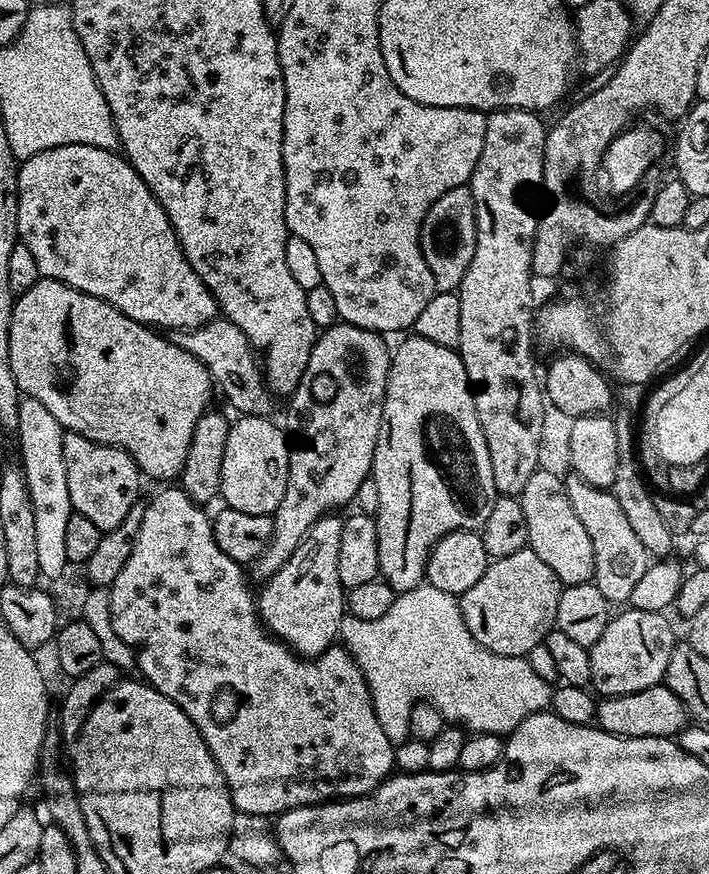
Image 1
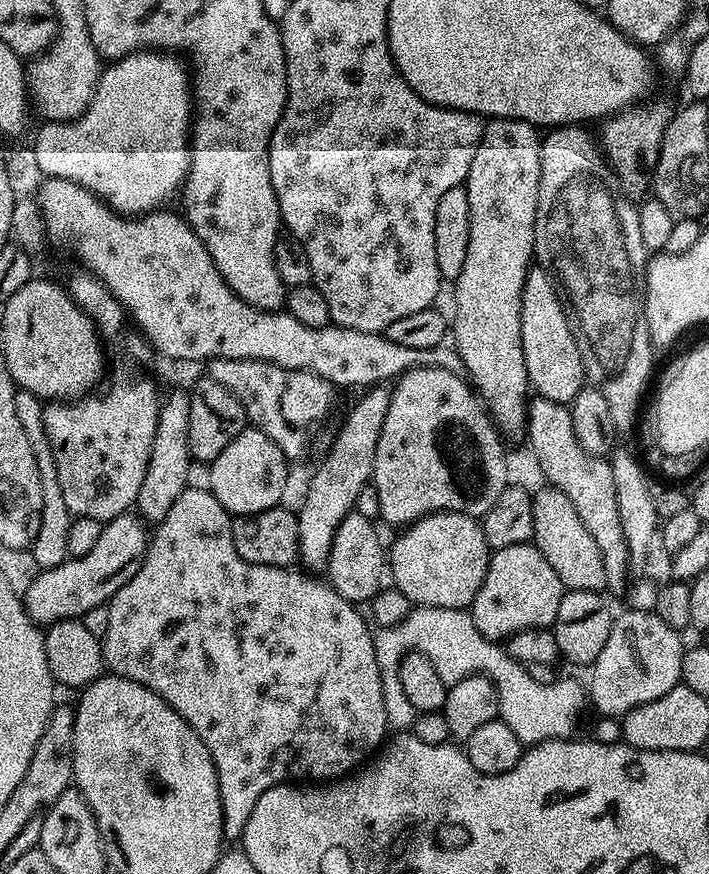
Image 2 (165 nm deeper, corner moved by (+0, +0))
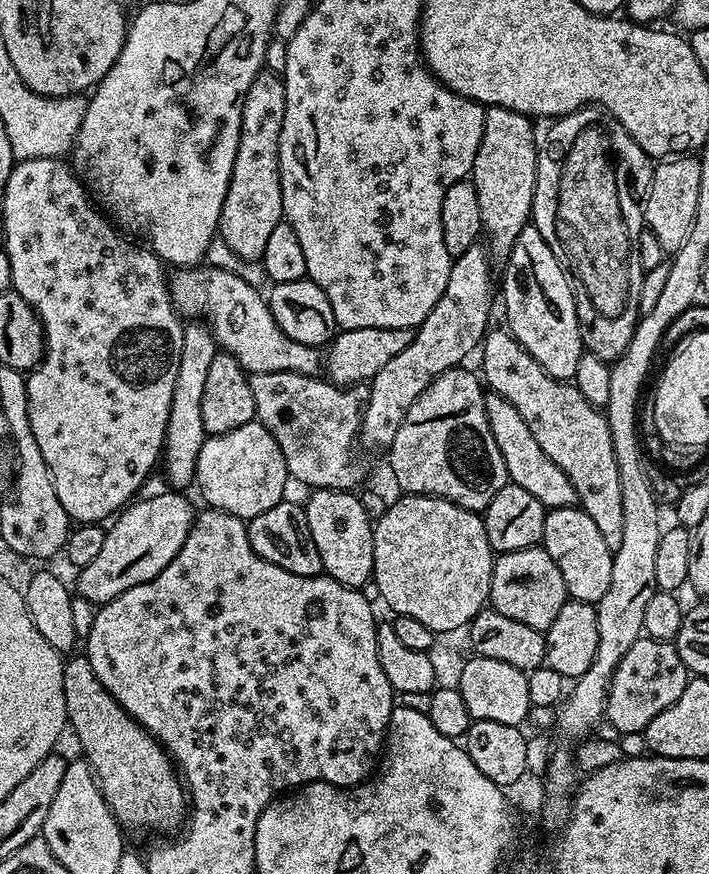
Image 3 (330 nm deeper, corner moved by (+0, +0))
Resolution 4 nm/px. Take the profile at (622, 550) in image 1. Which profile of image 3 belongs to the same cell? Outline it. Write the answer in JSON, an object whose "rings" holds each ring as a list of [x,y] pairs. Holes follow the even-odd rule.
{"rings":[[[493,327],[482,341],[484,372],[482,380],[498,393],[530,426],[538,446],[546,450],[554,462],[570,478],[579,507],[594,521],[614,553],[622,546],[622,482],[618,482],[618,462],[614,458],[610,426],[601,409],[596,408],[577,390],[575,383],[555,380],[530,358],[526,349],[512,336],[507,327]]]}

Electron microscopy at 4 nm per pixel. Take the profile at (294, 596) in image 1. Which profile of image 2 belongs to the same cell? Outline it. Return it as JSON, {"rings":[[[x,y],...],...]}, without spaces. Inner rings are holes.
{"rings":[[[373,386],[357,396],[360,397],[357,398],[356,405],[341,422],[340,429],[336,432],[336,441],[325,454],[320,469],[313,474],[312,481],[304,492],[304,501],[296,512],[300,547],[298,560],[308,570],[327,569],[334,534],[338,534],[342,518],[346,518],[355,509],[362,486],[370,483],[372,478],[376,443],[382,434],[382,422],[386,422],[386,410],[390,410],[392,393],[387,387]]]}

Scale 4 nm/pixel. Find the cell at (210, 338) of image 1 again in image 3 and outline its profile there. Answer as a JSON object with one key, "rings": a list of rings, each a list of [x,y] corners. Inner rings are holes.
{"rings":[[[254,372],[248,381],[254,390],[256,419],[278,442],[288,475],[295,483],[305,484],[308,490],[352,490],[363,482],[364,464],[352,447],[357,447],[360,419],[368,402],[367,383],[341,386],[327,378],[293,372]]]}

